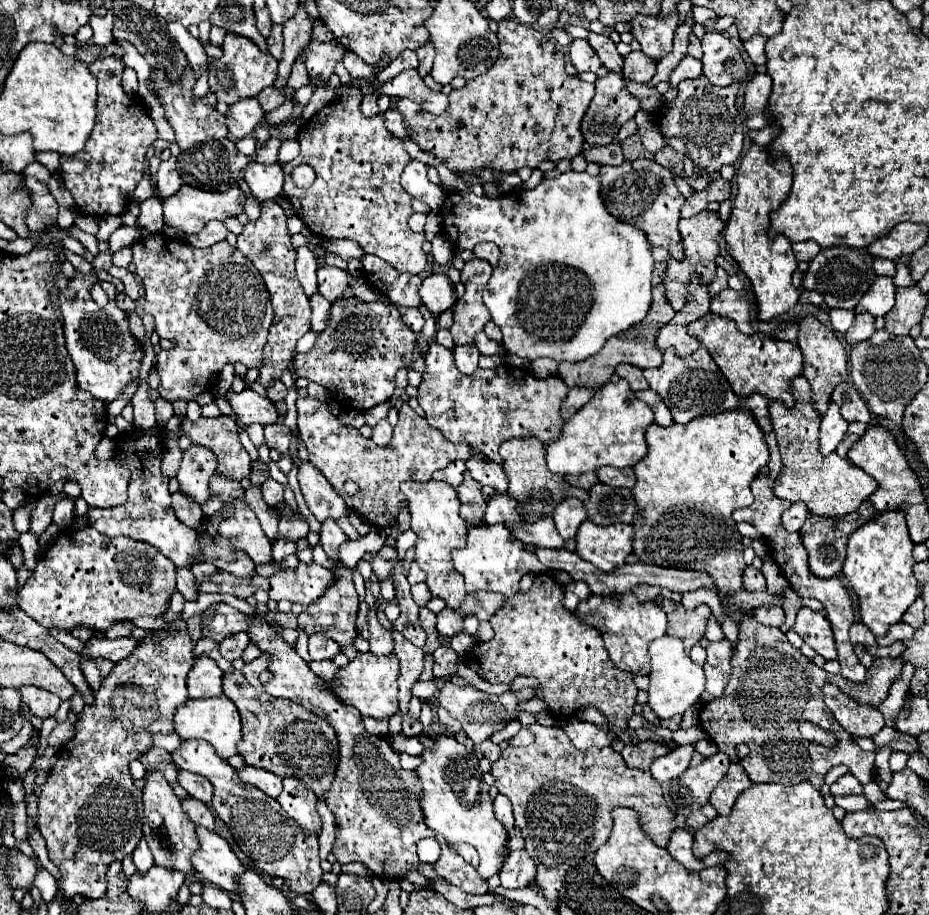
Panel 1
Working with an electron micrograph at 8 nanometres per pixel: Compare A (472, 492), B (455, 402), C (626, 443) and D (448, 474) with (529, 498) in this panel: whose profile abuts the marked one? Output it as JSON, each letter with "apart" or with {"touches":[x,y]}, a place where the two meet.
{"A":"apart","B":{"touches":[514,438]},"C":{"touches":[547,465]},"D":"apart"}

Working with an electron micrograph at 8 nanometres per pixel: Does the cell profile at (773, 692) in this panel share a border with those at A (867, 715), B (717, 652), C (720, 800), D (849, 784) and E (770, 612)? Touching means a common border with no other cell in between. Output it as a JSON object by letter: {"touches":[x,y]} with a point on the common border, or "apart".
{"A":{"touches":[850,698]},"B":{"touches":[725,685]},"C":{"touches":[744,770]},"D":{"touches":[856,778]},"E":{"touches":[762,622]}}

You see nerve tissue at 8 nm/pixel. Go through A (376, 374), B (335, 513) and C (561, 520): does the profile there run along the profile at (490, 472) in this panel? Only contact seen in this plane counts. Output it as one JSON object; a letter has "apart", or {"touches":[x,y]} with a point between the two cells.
{"A":"apart","B":"apart","C":"apart"}

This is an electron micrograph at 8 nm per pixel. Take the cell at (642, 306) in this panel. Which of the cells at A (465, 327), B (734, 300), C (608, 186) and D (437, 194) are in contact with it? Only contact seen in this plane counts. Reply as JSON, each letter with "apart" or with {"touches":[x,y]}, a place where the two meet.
{"A":{"touches":[484,292]},"B":"apart","C":{"touches":[617,218]},"D":{"touches":[443,201]}}

